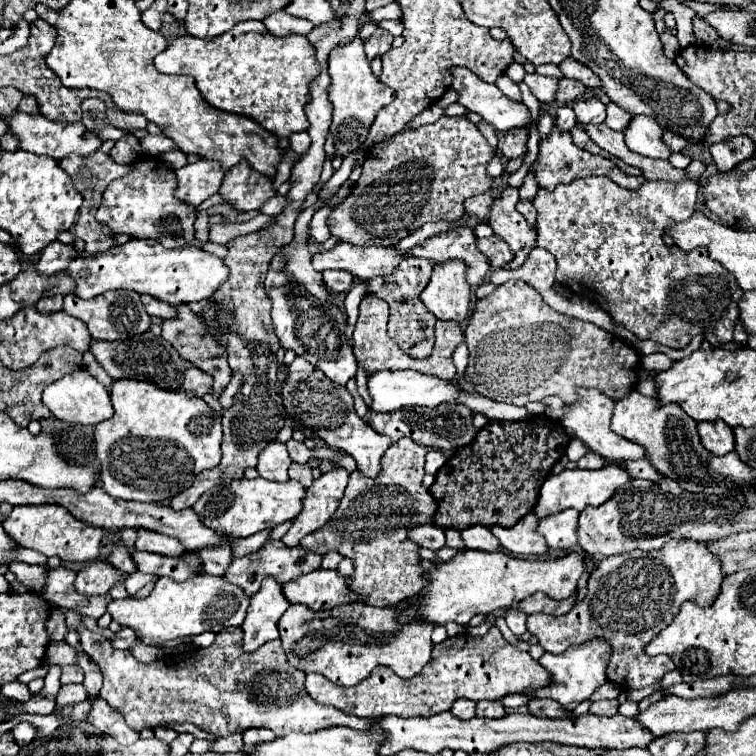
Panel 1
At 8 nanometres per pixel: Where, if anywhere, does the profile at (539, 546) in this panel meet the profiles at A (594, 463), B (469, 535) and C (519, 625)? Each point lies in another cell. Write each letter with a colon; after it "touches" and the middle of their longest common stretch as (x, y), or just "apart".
A: apart
B: touches (495, 537)
C: apart

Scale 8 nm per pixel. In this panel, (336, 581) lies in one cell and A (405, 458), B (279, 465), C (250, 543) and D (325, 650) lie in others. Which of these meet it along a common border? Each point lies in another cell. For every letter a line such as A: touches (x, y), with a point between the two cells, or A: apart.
A: touches (355, 590)
B: apart
C: apart
D: touches (326, 609)

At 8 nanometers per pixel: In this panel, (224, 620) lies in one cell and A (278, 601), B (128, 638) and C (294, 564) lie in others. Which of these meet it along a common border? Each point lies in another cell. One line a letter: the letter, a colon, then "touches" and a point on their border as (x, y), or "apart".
A: touches (246, 611)
B: touches (134, 630)
C: touches (237, 585)

